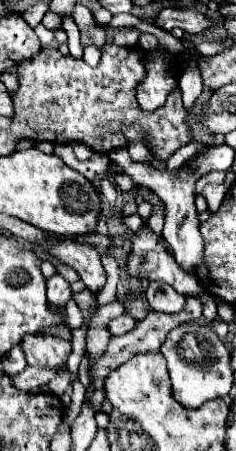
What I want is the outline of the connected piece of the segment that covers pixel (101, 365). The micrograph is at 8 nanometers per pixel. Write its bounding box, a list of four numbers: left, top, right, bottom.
[90,297,202,379]

